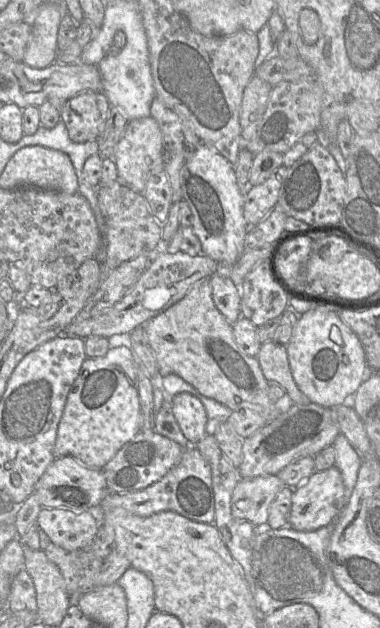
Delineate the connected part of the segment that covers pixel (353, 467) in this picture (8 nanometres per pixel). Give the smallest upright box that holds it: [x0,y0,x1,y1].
[332,433,362,503]

